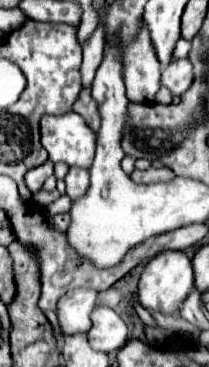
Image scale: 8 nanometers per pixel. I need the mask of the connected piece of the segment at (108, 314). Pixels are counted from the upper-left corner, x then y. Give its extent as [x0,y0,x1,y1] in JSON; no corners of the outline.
[88,307,128,351]

